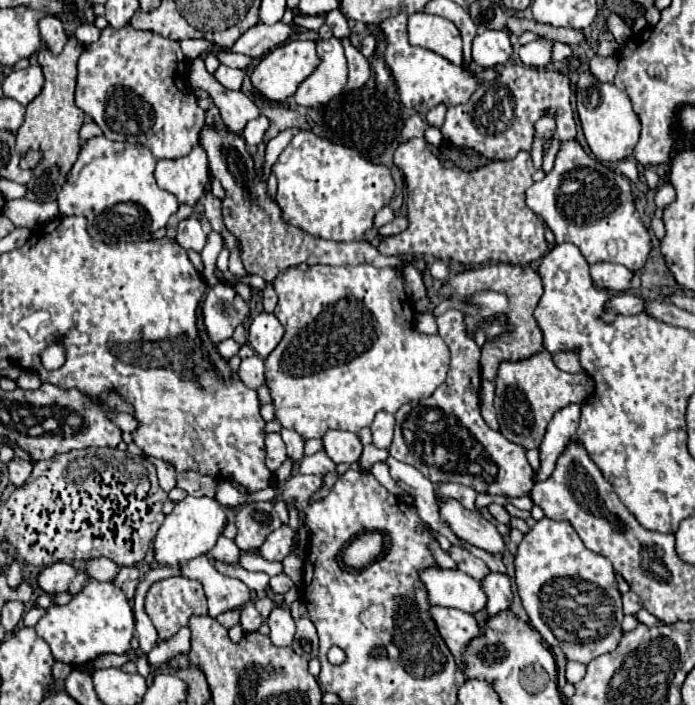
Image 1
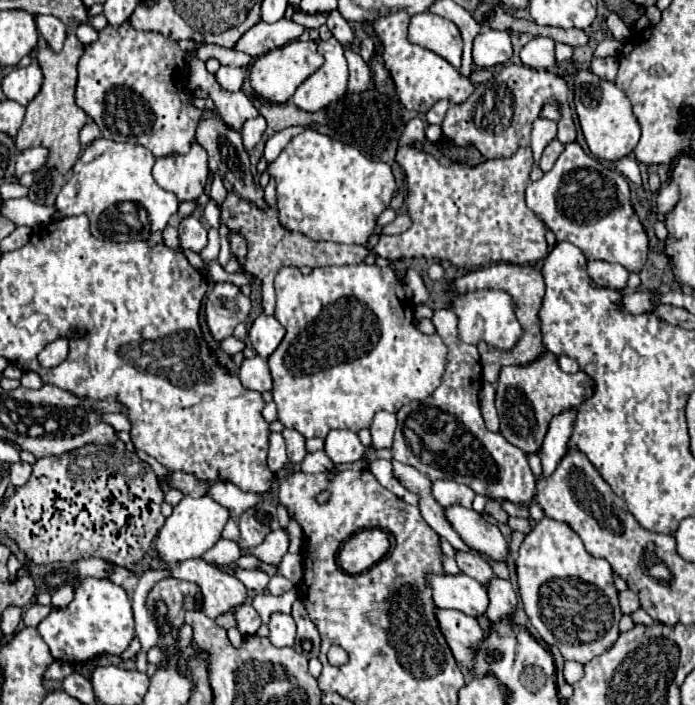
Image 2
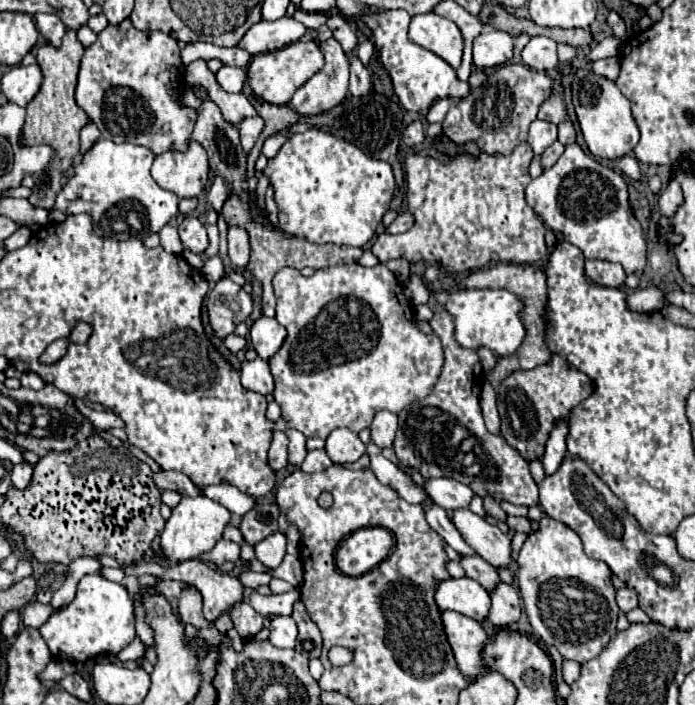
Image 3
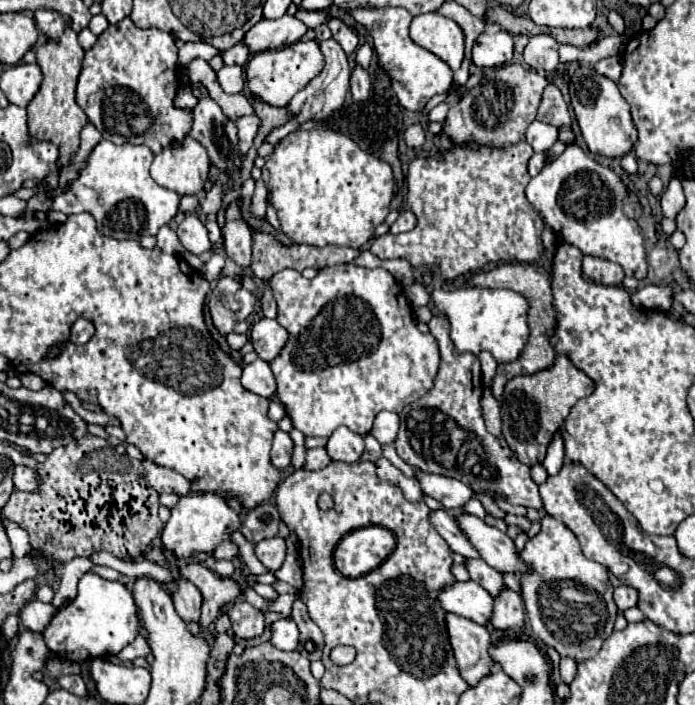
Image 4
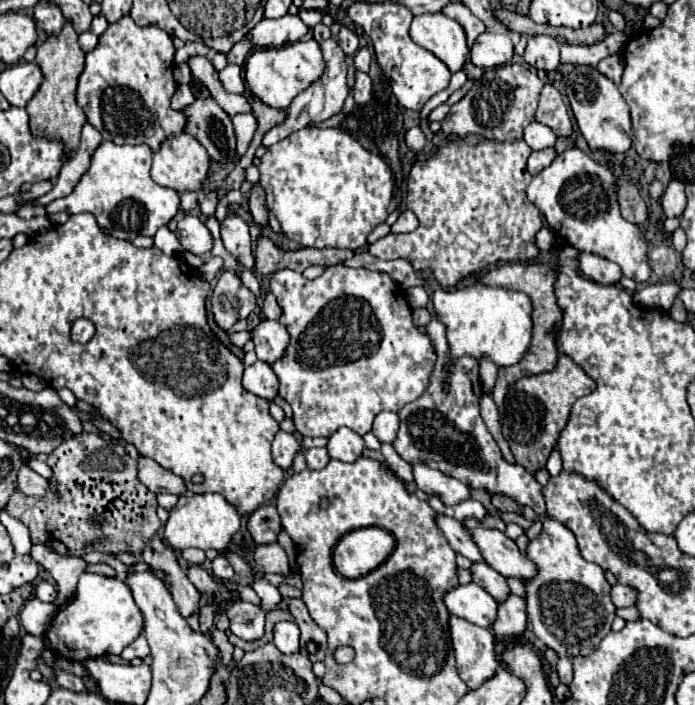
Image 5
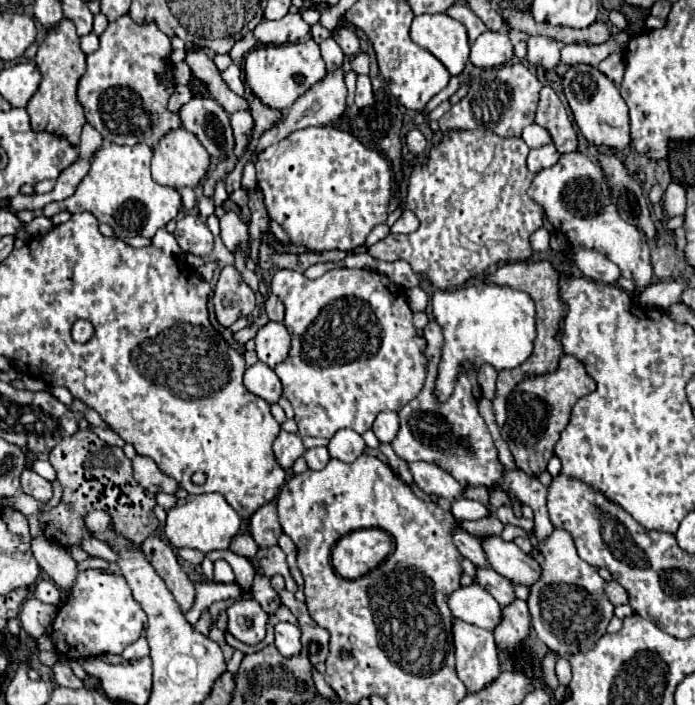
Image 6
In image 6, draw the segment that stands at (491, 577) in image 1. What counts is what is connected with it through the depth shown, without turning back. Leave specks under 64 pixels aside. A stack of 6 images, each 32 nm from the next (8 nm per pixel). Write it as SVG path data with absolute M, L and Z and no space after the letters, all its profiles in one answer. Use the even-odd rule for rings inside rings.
M516 598L512 604L502 606L502 620L494 628L494 638L500 650L510 652L522 646L530 632L530 612L524 600Z

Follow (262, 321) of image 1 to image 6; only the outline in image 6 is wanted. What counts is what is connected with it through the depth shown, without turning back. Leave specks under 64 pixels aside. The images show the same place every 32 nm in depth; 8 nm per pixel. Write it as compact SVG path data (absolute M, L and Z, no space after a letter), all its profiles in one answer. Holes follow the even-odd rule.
M268 322L260 326L254 336L254 342L258 360L268 364L270 368L282 362L290 350L290 334L280 322Z

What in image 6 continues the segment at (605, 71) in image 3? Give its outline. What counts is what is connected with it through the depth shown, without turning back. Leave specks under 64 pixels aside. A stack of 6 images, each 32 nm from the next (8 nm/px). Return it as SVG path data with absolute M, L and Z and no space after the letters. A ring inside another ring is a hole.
M612 54L612 56L608 56L606 60L600 62L598 70L602 74L606 74L618 86L622 82L622 74L624 74L624 60L622 60L620 54Z

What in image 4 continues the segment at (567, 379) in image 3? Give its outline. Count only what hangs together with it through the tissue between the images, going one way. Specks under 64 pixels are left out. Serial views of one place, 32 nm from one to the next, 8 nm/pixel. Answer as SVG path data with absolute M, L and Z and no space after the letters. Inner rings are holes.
M556 356L552 368L544 368L534 374L520 374L508 380L504 386L500 416L502 416L502 436L510 450L528 466L544 460L546 448L556 430L568 418L570 408L594 392L594 382L578 370L566 356Z

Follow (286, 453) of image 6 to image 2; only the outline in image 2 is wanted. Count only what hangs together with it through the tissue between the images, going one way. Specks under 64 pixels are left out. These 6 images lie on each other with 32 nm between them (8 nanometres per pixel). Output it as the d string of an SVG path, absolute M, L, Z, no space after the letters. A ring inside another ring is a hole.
M274 432L268 436L268 468L272 472L280 470L284 464L288 462L286 458L286 444L284 444L284 438L282 434Z

